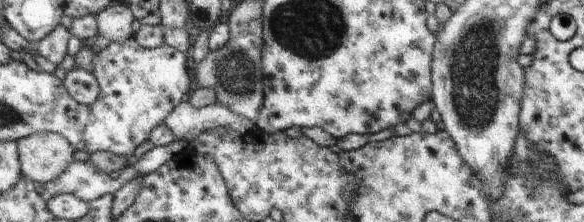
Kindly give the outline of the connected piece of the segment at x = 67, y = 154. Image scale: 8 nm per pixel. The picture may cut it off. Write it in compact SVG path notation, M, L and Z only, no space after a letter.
M54 132L24 138L16 142L16 146L22 176L36 184L46 184L64 176L76 152L76 148L72 148L64 136Z

